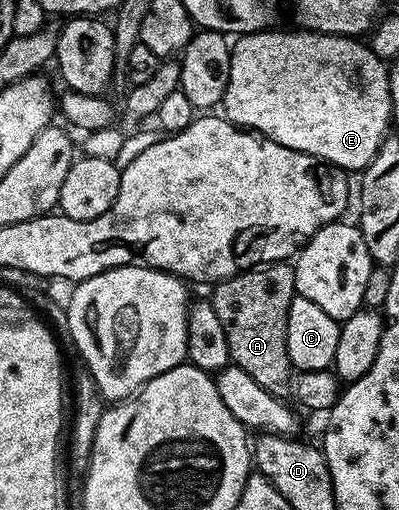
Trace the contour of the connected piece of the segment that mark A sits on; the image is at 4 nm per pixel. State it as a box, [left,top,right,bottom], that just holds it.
[211,262,297,397]

